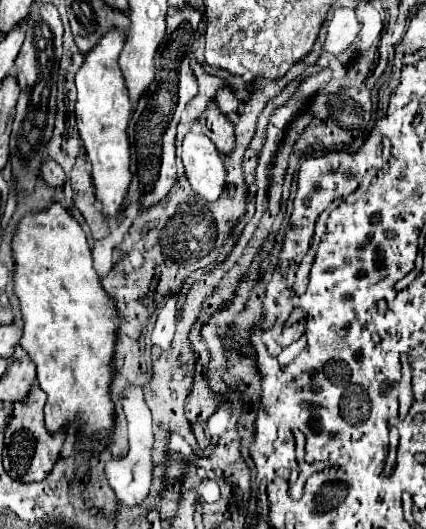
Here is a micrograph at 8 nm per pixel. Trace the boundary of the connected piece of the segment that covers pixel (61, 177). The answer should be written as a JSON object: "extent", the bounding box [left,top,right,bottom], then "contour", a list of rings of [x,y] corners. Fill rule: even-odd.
{"extent":[42,159,68,189],"contour":[[[46,159],[44,165],[42,165],[42,177],[44,181],[52,187],[52,189],[62,189],[68,181],[66,173],[58,167],[58,163],[54,163],[52,159]]]}

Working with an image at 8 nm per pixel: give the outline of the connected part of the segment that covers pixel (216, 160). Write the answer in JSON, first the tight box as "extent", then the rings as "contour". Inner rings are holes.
{"extent":[182,133,226,203],"contour":[[[188,133],[182,143],[186,179],[208,203],[220,199],[226,185],[226,165],[216,145],[202,133]]]}

